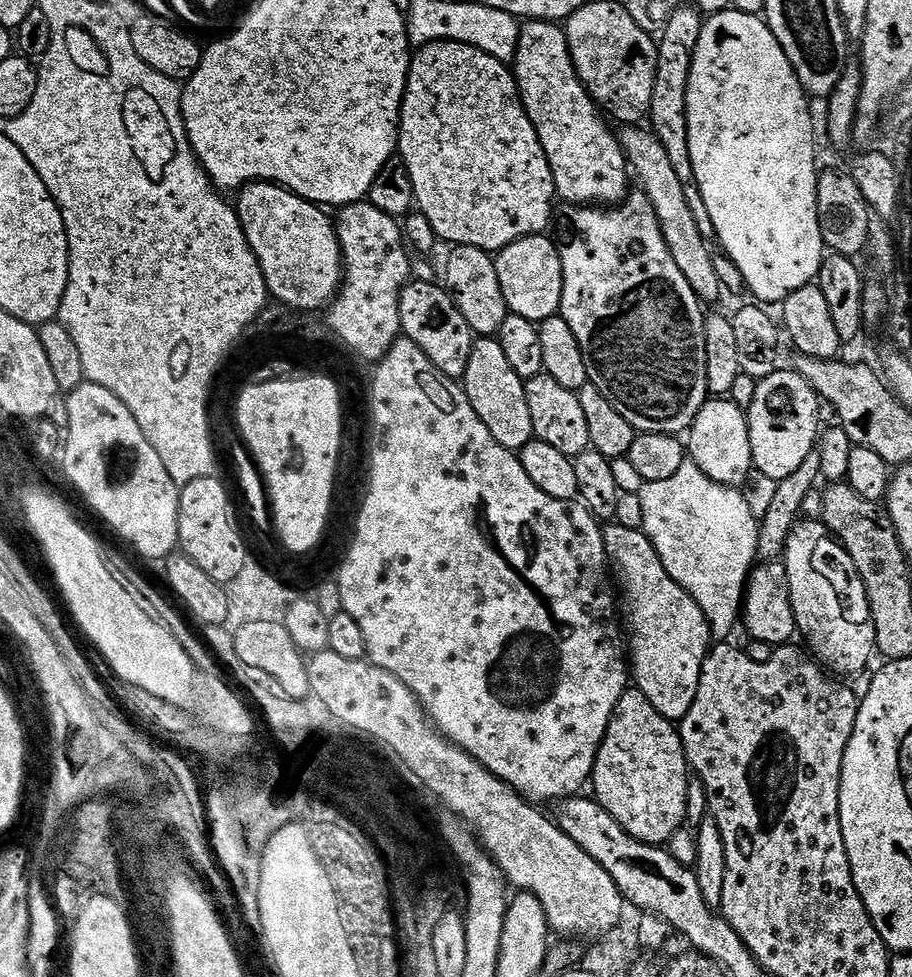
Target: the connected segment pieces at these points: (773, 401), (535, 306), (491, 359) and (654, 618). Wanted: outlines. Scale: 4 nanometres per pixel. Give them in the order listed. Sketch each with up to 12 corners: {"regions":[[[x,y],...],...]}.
{"regions":[[[761,379],[746,410],[753,469],[779,482],[817,447],[820,396]],[[522,237],[495,253],[513,316],[557,315],[564,271],[555,239]],[[499,339],[472,345],[467,404],[494,442],[534,439],[525,381]],[[602,528],[628,599],[631,679],[690,710],[712,630],[640,528]]]}

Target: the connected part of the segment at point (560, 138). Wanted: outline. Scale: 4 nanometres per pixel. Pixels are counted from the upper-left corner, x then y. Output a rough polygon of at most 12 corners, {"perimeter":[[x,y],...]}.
{"perimeter":[[528,22],[520,101],[572,206],[628,192],[563,27]]}

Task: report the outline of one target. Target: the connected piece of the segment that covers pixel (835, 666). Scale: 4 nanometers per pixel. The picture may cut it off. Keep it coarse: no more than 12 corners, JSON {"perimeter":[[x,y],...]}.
{"perimeter":[[805,519],[782,571],[799,635],[829,673],[862,671],[869,613],[840,597],[823,560],[844,548]]}

